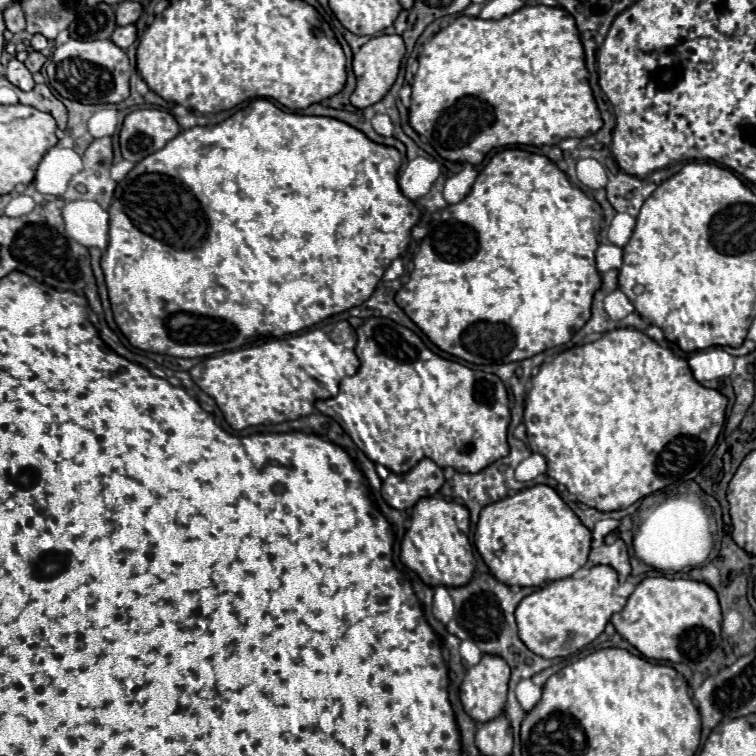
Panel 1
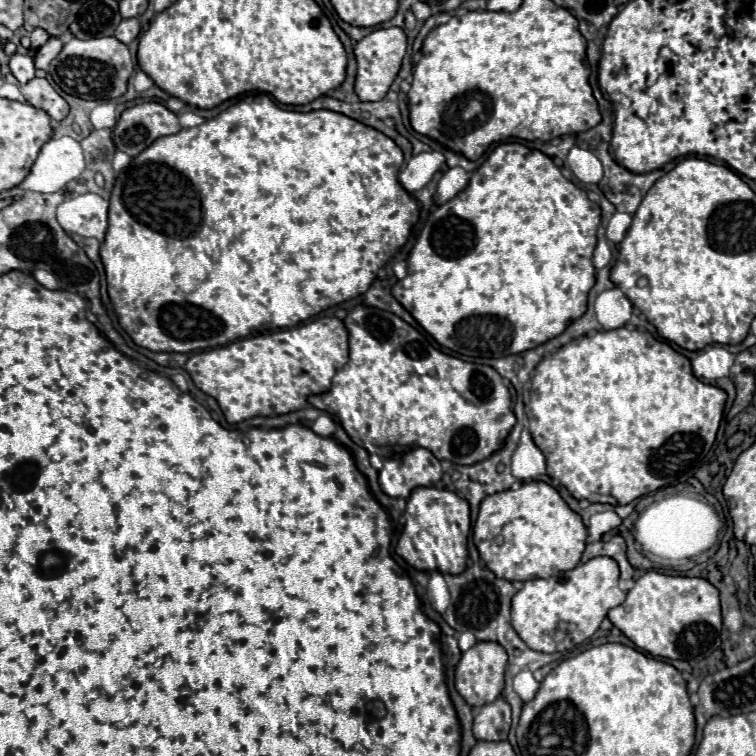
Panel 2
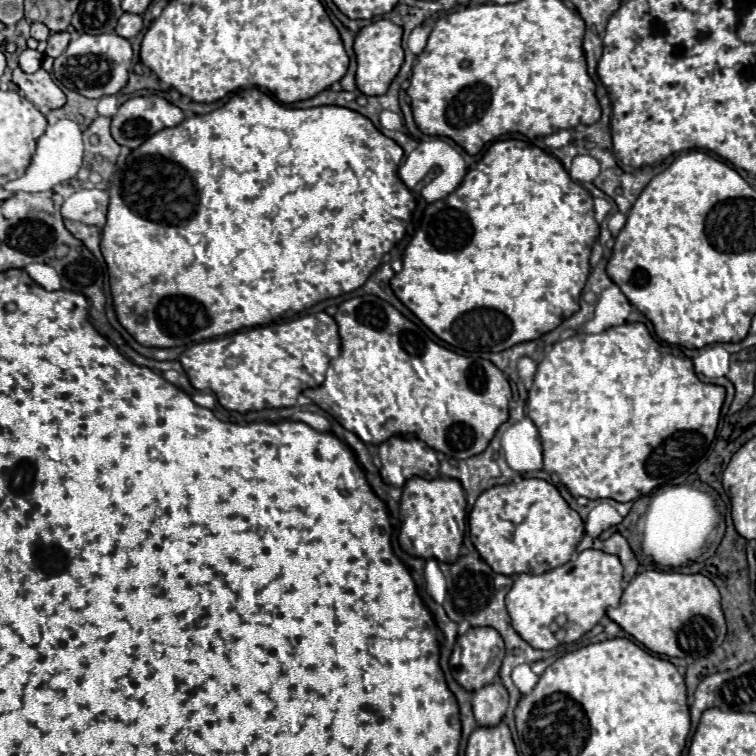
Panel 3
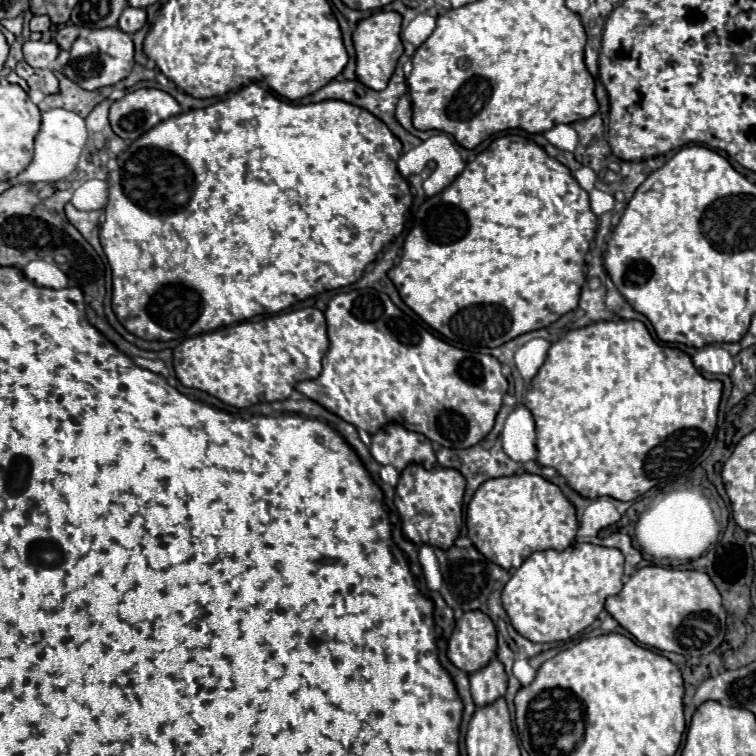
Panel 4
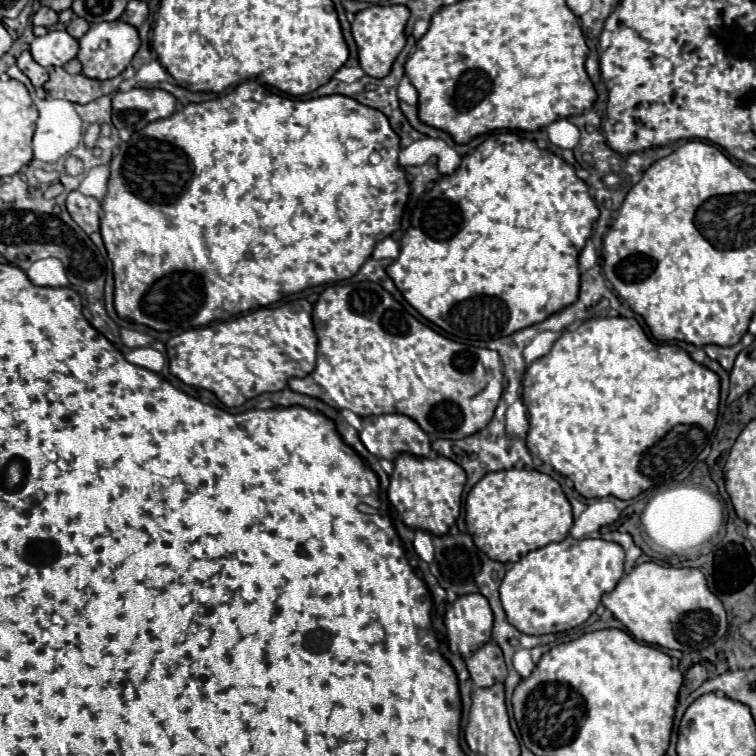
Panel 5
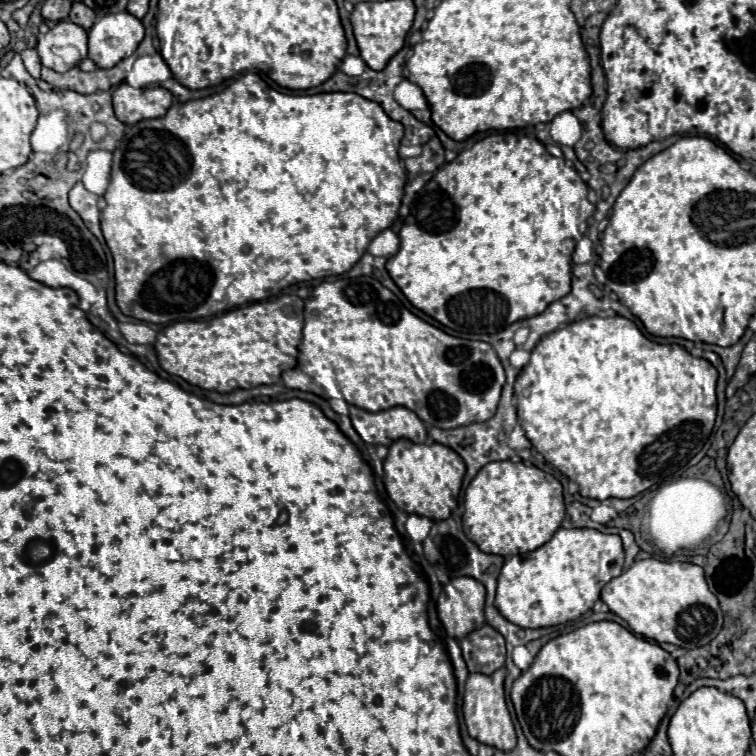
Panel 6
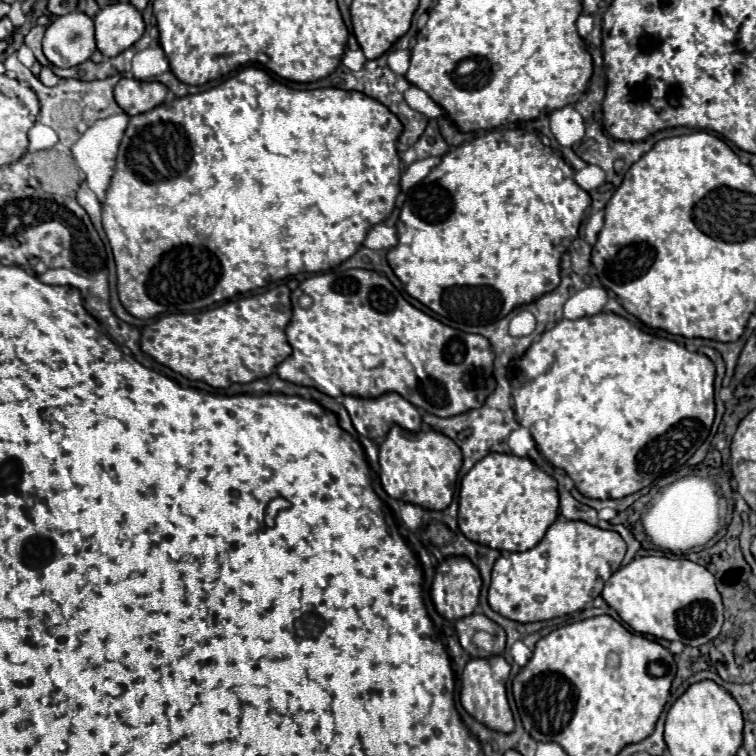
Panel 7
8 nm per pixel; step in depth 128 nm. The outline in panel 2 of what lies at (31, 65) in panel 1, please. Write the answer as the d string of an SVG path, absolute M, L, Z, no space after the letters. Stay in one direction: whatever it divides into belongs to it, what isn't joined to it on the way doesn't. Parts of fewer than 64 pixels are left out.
M50 38L36 54L34 54L34 64L36 64L36 68L48 68L48 64L60 54L60 50L62 50L62 46L64 46L64 42L60 40L60 38Z

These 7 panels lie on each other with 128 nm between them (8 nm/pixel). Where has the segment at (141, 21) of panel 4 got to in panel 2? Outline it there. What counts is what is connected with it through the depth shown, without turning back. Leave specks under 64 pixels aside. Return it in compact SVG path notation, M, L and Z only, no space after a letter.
M126 18L126 20L122 20L122 22L118 24L114 36L116 36L120 42L130 44L134 38L138 38L138 34L140 34L140 22L138 22L136 18Z

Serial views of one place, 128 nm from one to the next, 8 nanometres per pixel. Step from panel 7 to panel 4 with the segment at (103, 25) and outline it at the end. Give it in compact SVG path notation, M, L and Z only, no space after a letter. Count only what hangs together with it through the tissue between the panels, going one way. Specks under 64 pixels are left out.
M98 28L84 30L70 50L70 62L64 68L64 74L70 80L76 80L86 90L96 90L102 86L112 86L124 80L134 66L134 42L120 28Z

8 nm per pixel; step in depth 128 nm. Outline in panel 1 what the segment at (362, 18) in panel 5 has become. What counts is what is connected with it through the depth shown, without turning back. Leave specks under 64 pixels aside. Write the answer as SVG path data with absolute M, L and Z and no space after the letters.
M380 34L380 36L372 36L356 54L354 54L354 74L356 74L356 90L350 96L350 102L356 108L368 108L376 102L380 102L386 92L392 88L392 84L396 82L398 70L400 70L400 62L404 58L404 40L398 34Z

